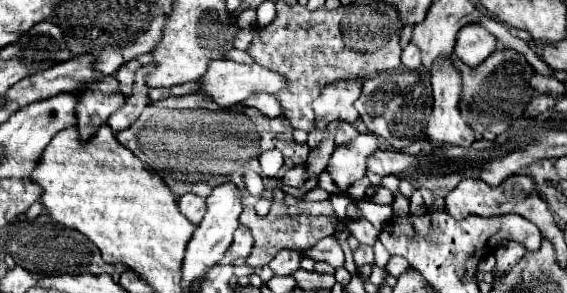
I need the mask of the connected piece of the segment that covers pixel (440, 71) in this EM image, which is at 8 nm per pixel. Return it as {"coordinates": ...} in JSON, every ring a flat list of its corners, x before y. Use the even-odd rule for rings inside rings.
{"coordinates":[[438,58,438,62,434,62,430,74,432,74,432,88,434,88,434,106,432,106,432,114,430,114,428,130,426,130,428,140,430,140,434,146,444,146,444,144,464,146,464,148,472,146,472,142,476,140,476,138,474,138,474,132,472,132,472,128,462,120,462,116,460,116,460,112,458,112,460,90,462,90,460,72,454,70,454,64,452,64,450,58]]}

